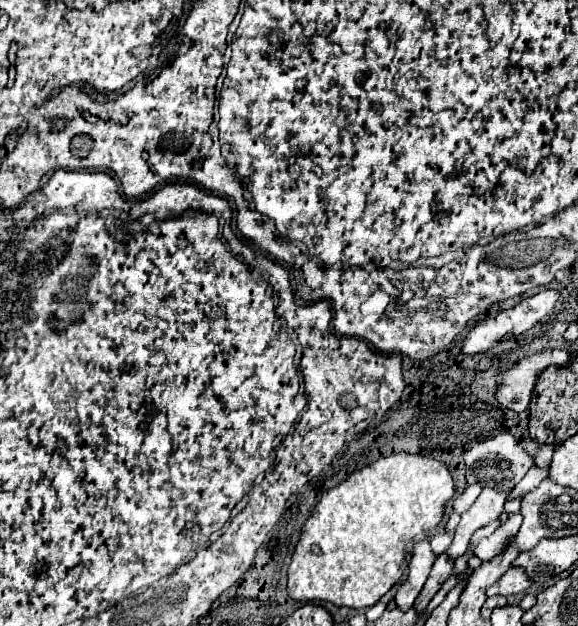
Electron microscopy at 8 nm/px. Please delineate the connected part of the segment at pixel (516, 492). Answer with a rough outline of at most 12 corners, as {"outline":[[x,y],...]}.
{"outline":[[538,468],[524,476],[508,500],[522,499],[545,478],[546,470]]}

